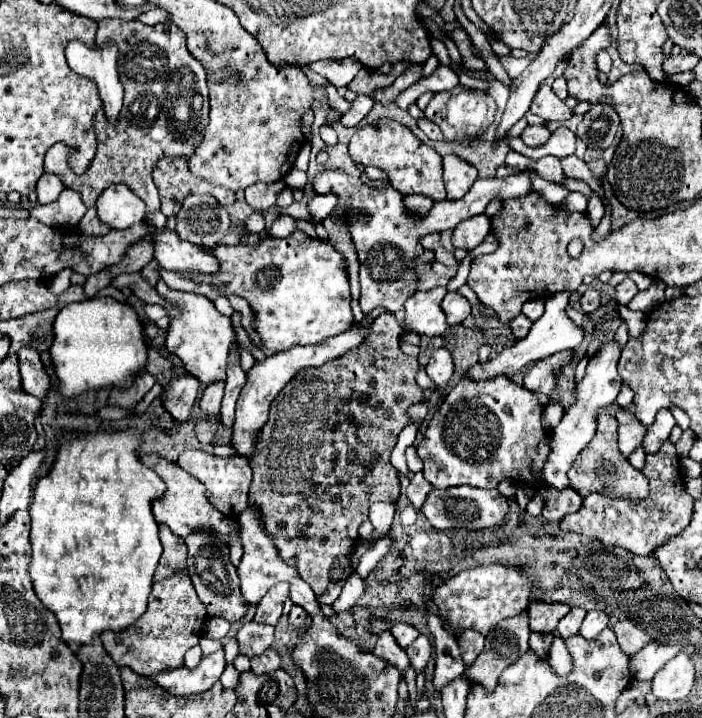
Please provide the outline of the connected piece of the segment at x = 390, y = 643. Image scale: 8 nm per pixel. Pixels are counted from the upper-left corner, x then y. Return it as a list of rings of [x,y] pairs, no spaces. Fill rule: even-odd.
[[[383,630],[377,638],[377,644],[373,648],[373,654],[377,658],[387,660],[389,664],[393,664],[399,672],[401,672],[401,682],[399,682],[399,698],[407,698],[407,682],[405,682],[405,670],[409,668],[409,658],[405,654],[405,650],[397,644],[397,640],[393,638],[393,634],[389,630]]]

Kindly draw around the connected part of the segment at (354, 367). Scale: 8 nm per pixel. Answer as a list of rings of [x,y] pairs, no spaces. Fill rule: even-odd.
[[[389,312],[381,314],[375,320],[375,334],[371,334],[371,338],[367,338],[367,342],[363,342],[363,346],[359,346],[359,350],[351,350],[351,354],[345,354],[343,358],[335,358],[335,360],[327,362],[325,366],[305,368],[305,370],[297,372],[297,376],[271,402],[269,420],[259,430],[259,436],[257,436],[257,442],[255,442],[255,454],[249,458],[249,466],[253,470],[249,502],[261,514],[261,528],[271,538],[271,542],[277,546],[281,560],[285,564],[289,564],[291,568],[295,568],[299,572],[299,576],[313,588],[313,592],[317,596],[323,596],[327,592],[335,558],[339,554],[351,554],[355,550],[355,544],[359,540],[357,530],[367,520],[367,512],[369,512],[371,502],[375,502],[375,500],[393,502],[399,496],[399,492],[401,492],[399,490],[399,476],[397,476],[395,468],[391,466],[389,456],[391,456],[391,452],[393,452],[393,448],[397,444],[399,432],[407,424],[407,416],[405,416],[407,408],[411,404],[417,404],[417,402],[423,400],[423,390],[415,382],[415,374],[417,374],[417,368],[419,368],[419,362],[417,362],[415,356],[407,356],[407,354],[401,352],[401,348],[399,348],[399,334],[401,334],[401,326],[399,326],[397,318],[393,314],[389,314]]]

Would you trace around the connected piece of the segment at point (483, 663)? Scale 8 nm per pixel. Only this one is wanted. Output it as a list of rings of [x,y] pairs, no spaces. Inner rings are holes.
[[[523,614],[523,618],[507,618],[507,622],[501,622],[491,630],[491,634],[487,634],[485,650],[465,670],[467,682],[481,684],[487,692],[495,690],[501,672],[529,650],[529,632],[527,614]]]

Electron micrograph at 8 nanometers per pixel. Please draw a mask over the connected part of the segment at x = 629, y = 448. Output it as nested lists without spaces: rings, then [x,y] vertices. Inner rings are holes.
[[[617,408],[615,418],[619,422],[619,450],[629,456],[643,442],[647,428],[643,428],[639,420],[625,408]]]

